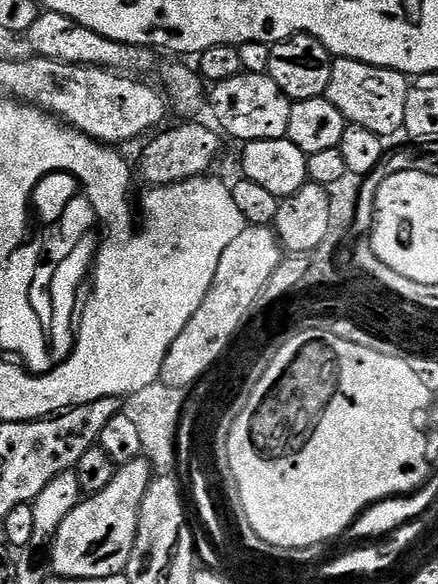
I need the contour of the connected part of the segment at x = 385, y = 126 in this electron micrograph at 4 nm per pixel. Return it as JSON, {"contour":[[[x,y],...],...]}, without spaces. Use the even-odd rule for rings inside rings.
{"contour":[[[336,58],[332,61],[330,86],[326,98],[348,120],[349,124],[366,126],[366,130],[374,130],[382,138],[389,138],[395,132],[404,132],[406,118],[406,98],[410,80],[403,72],[395,72],[389,68],[379,68],[366,62]]]}

